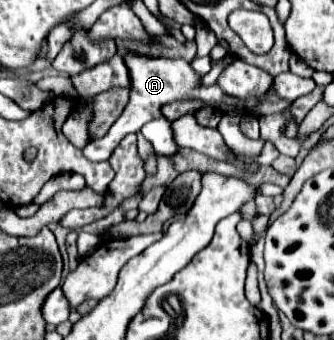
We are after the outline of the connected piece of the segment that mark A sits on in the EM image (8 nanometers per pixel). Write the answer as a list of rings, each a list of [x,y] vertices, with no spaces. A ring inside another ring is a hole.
[[[126,54],[124,58],[128,70],[130,70],[130,80],[132,80],[132,88],[130,88],[130,102],[126,104],[124,112],[120,114],[120,118],[110,126],[110,130],[98,138],[98,140],[90,140],[86,144],[86,148],[82,150],[84,156],[92,162],[104,162],[110,158],[112,150],[118,146],[118,142],[130,134],[130,132],[138,132],[146,122],[150,122],[152,118],[160,118],[162,114],[162,106],[174,102],[174,100],[200,100],[204,106],[208,108],[216,108],[220,104],[226,106],[234,106],[240,114],[254,114],[258,104],[262,102],[262,98],[232,98],[228,94],[224,94],[224,90],[220,90],[218,82],[206,86],[202,84],[202,76],[192,68],[190,62],[186,60],[168,60],[168,58],[146,58],[146,56],[136,56],[136,54]]]

